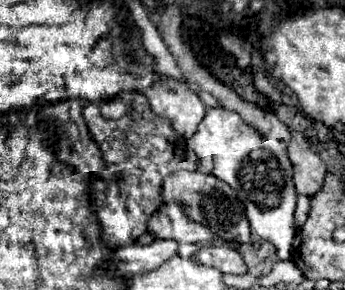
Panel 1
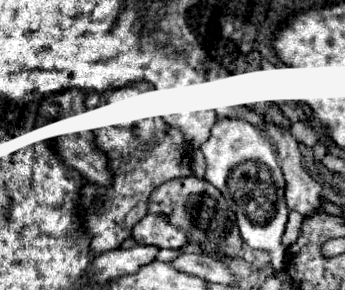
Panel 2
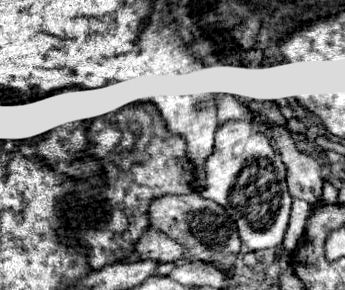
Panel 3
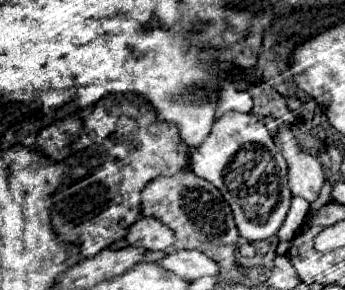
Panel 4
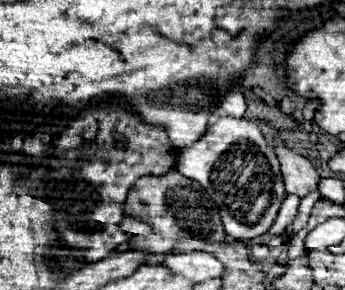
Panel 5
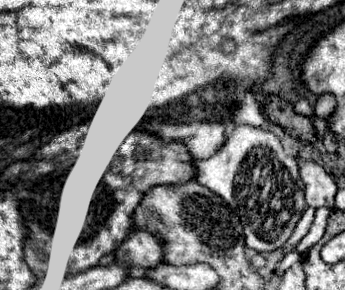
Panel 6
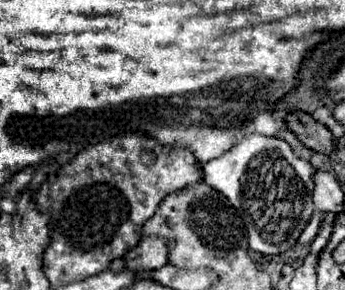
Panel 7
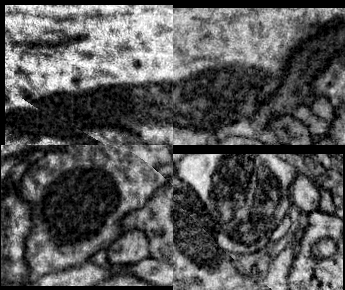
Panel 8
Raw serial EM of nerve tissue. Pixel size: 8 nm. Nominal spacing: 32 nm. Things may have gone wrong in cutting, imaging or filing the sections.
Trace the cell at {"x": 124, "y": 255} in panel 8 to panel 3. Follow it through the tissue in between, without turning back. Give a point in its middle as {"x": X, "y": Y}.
{"x": 155, "y": 245}

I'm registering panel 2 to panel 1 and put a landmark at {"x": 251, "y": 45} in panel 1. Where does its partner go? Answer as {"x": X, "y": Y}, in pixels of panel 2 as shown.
{"x": 254, "y": 31}

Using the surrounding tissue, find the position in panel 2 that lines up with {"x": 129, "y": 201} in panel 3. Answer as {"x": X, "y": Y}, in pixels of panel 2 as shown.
{"x": 128, "y": 194}

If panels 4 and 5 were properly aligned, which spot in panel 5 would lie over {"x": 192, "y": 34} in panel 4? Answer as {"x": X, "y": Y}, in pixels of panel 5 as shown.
{"x": 182, "y": 36}

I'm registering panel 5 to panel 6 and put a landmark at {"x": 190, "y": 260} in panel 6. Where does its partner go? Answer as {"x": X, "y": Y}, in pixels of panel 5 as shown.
{"x": 191, "y": 250}

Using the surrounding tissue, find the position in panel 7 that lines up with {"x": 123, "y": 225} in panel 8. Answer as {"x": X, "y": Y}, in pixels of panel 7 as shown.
{"x": 135, "y": 235}

